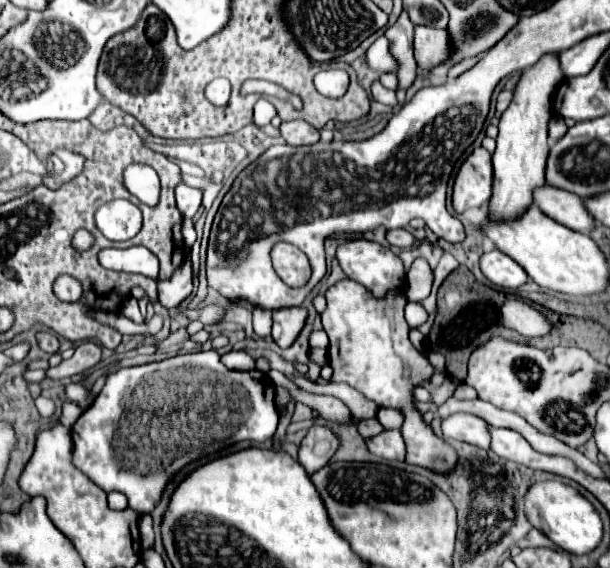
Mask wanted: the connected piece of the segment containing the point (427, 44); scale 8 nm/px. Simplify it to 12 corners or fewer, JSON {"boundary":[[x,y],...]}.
{"boundary":[[416,26],[414,56],[430,72],[446,60],[446,30]]}

